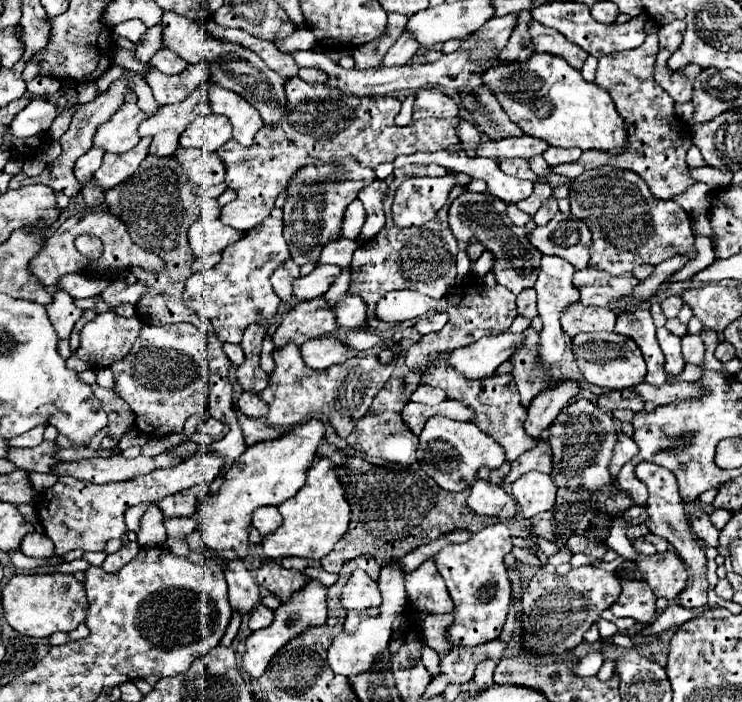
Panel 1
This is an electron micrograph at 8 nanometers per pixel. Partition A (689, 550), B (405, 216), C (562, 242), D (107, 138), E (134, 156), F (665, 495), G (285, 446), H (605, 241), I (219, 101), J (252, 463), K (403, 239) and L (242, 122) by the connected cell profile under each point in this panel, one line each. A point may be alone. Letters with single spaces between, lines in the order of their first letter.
A F
B
C
D
E
G J
H
I L
K

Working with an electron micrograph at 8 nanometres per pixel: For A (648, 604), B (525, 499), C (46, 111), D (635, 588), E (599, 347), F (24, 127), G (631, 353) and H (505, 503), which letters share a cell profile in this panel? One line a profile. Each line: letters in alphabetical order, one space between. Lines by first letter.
A D
B
C F
E G
H

